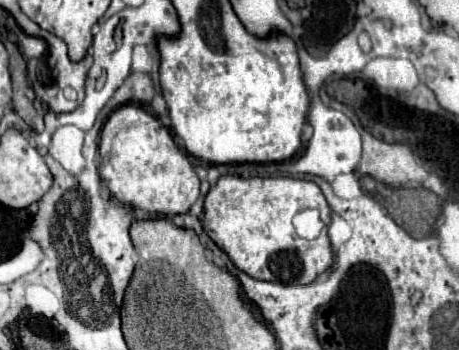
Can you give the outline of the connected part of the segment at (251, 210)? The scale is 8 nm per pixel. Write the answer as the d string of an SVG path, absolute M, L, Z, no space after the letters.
M224 175L216 185L210 187L204 199L204 231L206 235L230 257L230 261L246 275L262 281L304 285L314 281L324 273L332 261L334 253L326 233L314 241L298 237L292 217L298 211L318 210L320 219L328 226L331 210L320 191L312 181L292 179L292 177L234 177Z

